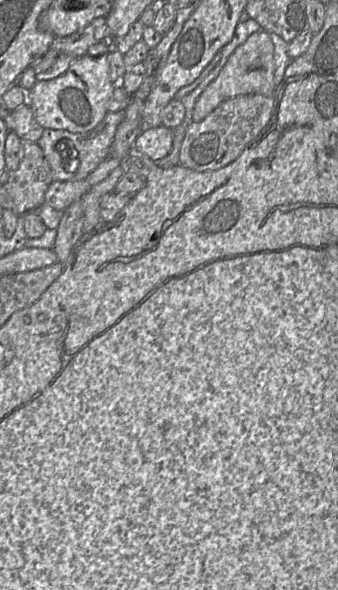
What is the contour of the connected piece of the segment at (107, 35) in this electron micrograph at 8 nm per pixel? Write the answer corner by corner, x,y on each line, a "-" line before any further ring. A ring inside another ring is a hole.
105,17
93,19
84,28
64,37
55,37
50,45
58,54
72,57
98,56
116,50
118,38
113,35

